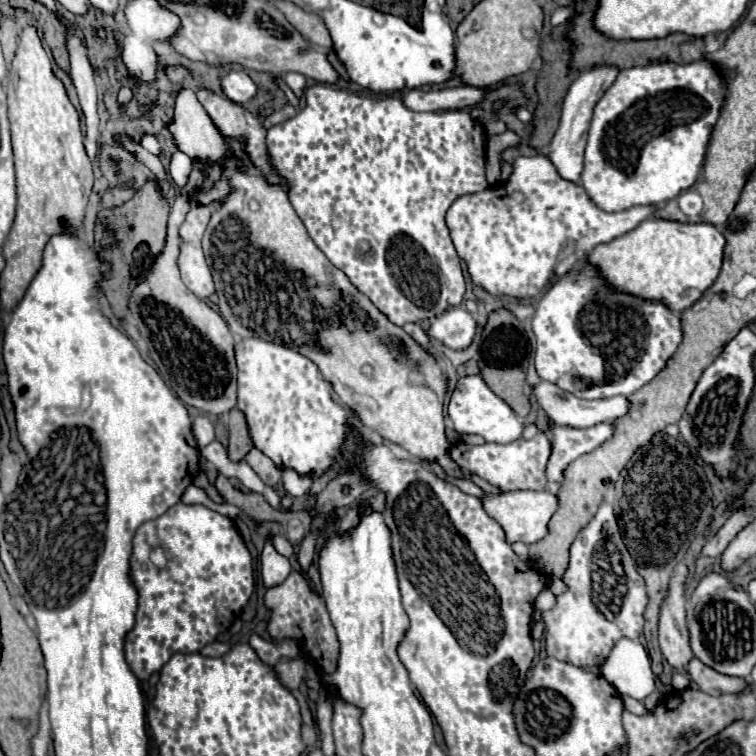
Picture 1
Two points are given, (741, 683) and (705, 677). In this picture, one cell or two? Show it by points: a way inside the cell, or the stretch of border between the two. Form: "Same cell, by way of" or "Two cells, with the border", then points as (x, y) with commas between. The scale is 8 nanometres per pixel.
Same cell, by way of (723, 683)

